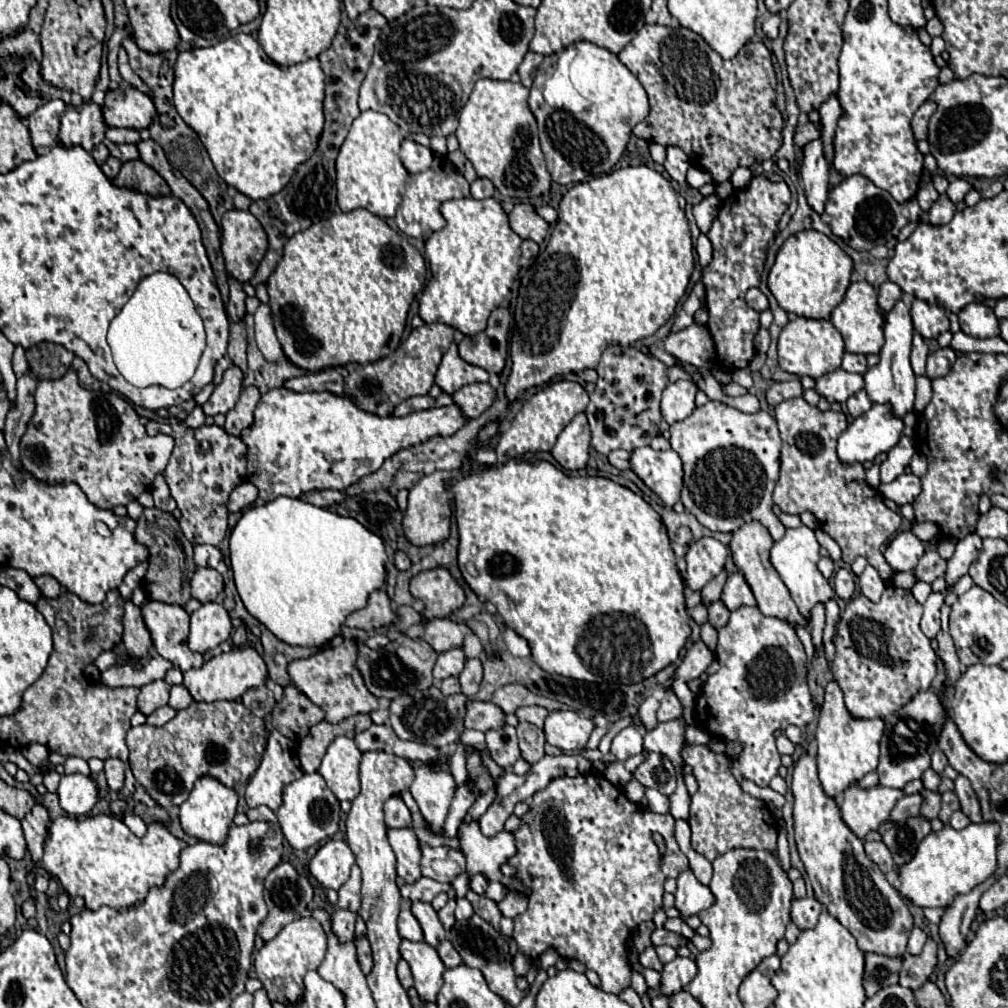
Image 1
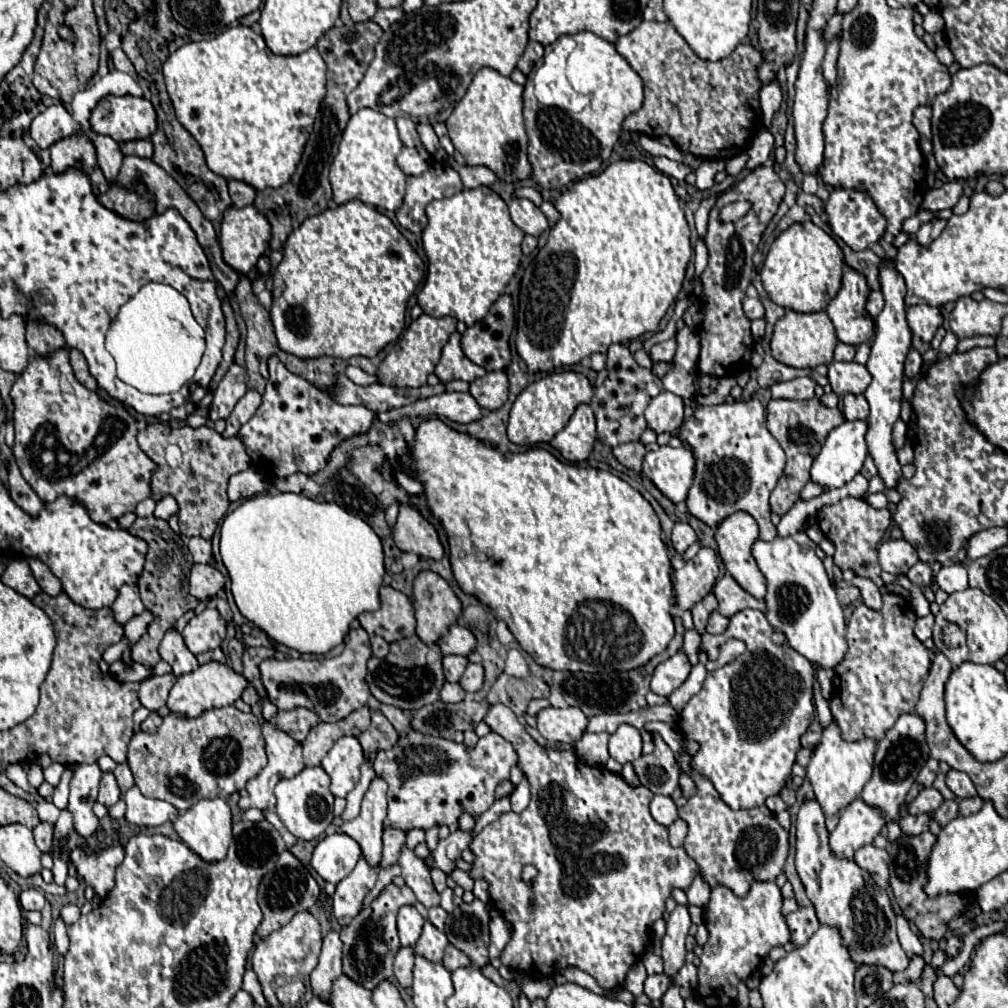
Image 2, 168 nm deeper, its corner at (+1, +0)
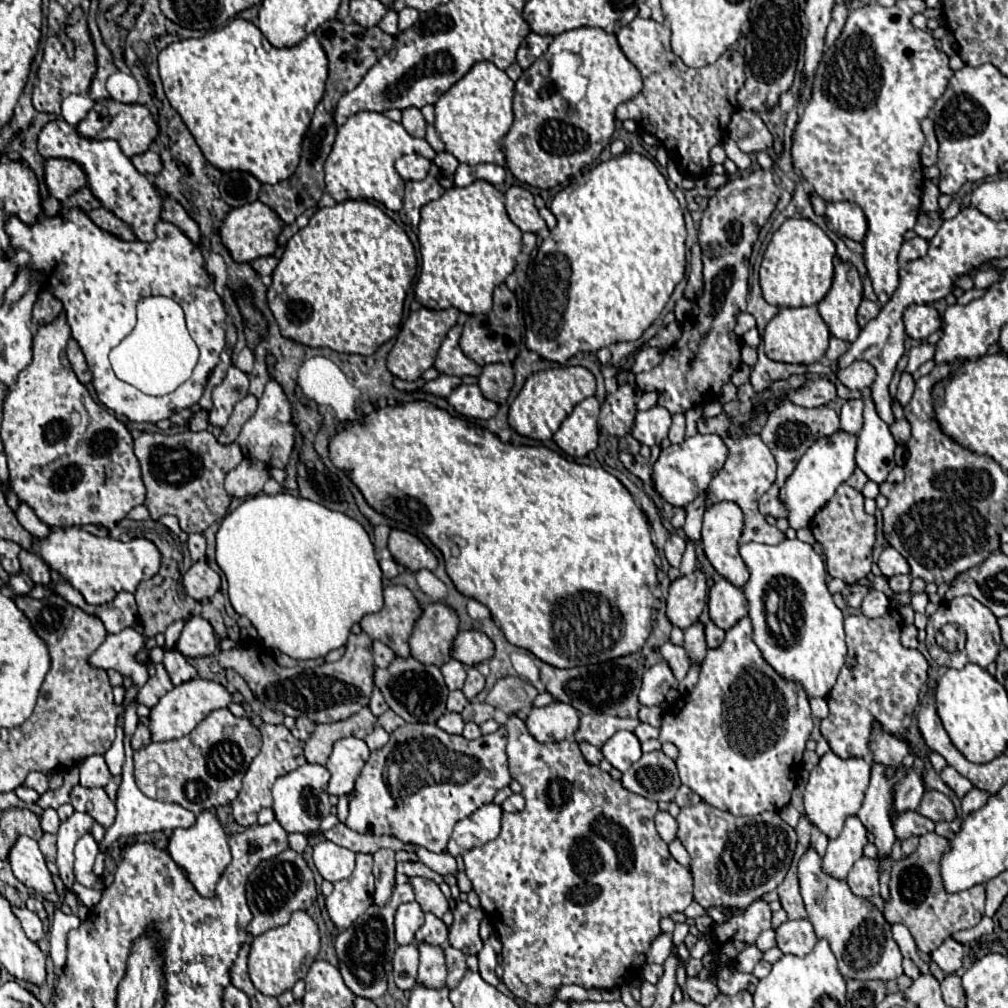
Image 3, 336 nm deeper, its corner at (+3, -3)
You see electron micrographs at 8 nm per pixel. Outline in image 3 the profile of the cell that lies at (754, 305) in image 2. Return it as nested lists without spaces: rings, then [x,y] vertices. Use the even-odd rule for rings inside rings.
[[[743,312],[743,314],[739,314],[739,318],[737,318],[737,326],[735,326],[735,334],[741,338],[749,328],[753,328],[755,326],[755,318],[749,314],[749,312]]]

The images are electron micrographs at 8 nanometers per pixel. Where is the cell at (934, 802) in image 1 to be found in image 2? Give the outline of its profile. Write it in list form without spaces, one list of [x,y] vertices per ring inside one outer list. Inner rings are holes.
[[[917,815],[915,819],[901,819],[899,825],[903,835],[919,835],[929,829],[929,815]]]

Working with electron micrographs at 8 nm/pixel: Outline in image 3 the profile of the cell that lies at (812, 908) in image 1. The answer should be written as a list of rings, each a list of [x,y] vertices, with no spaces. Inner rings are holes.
[[[787,920],[775,930],[775,934],[777,934],[777,948],[783,954],[793,956],[807,956],[817,942],[813,924],[809,920]]]

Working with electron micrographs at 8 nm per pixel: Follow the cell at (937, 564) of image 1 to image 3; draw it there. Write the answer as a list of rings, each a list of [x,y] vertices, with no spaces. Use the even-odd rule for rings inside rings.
[[[909,574],[893,576],[893,578],[889,578],[889,586],[893,592],[907,592],[911,588],[911,576]]]

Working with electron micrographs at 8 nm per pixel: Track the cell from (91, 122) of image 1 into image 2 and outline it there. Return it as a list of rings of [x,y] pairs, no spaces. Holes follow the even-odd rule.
[[[83,133],[57,141],[55,145],[51,145],[49,151],[53,171],[65,171],[65,167],[77,167],[79,171],[87,173],[97,163],[95,147]]]

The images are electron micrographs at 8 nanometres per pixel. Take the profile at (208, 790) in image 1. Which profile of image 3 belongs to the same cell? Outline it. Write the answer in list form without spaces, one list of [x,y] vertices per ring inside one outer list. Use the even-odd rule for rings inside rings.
[[[203,810],[191,828],[175,828],[167,850],[169,850],[171,858],[179,866],[185,868],[187,876],[191,878],[195,890],[199,890],[201,896],[213,894],[215,882],[219,880],[219,876],[223,874],[223,870],[231,862],[231,850],[227,844],[227,834],[225,834],[225,830],[223,830],[223,826],[221,826],[221,822],[213,810]]]

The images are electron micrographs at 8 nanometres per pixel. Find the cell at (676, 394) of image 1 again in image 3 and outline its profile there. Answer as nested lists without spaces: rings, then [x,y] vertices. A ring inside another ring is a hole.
[[[653,406],[645,412],[637,412],[635,416],[635,426],[633,426],[633,436],[647,446],[659,444],[671,428],[671,412],[663,406]]]

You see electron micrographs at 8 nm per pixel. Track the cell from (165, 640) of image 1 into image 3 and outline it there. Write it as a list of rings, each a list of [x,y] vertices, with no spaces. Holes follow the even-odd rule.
[[[165,648],[165,654],[163,654],[163,666],[165,666],[165,670],[167,670],[167,674],[171,676],[171,680],[173,680],[173,684],[175,686],[179,686],[179,684],[183,684],[183,682],[187,682],[187,680],[191,680],[191,678],[195,678],[197,676],[197,670],[187,662],[187,658],[179,652],[179,650],[175,650],[175,648]]]

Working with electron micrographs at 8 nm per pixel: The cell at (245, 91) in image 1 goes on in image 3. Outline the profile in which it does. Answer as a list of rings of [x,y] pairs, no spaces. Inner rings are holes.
[[[235,18],[231,20],[225,28],[211,32],[199,40],[181,40],[181,42],[173,42],[171,46],[167,46],[165,50],[161,50],[159,54],[159,74],[163,80],[163,88],[165,94],[171,102],[171,106],[179,112],[181,120],[185,122],[185,126],[189,128],[189,132],[193,134],[193,138],[197,140],[203,156],[221,172],[233,172],[233,170],[241,170],[241,172],[249,172],[253,174],[261,184],[277,184],[281,180],[289,180],[299,164],[299,156],[301,156],[301,144],[303,144],[303,134],[307,132],[309,124],[311,124],[311,116],[315,112],[315,106],[319,104],[319,100],[325,94],[325,80],[327,80],[327,58],[325,52],[319,44],[319,40],[311,34],[311,38],[305,38],[299,46],[293,48],[275,48],[269,44],[269,40],[261,34],[261,30],[257,26],[253,26],[247,20]]]

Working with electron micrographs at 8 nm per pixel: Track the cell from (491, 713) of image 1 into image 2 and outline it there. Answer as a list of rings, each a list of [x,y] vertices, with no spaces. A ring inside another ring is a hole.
[[[493,705],[489,709],[489,713],[485,715],[485,721],[489,723],[489,727],[499,733],[503,739],[507,739],[517,755],[519,755],[519,761],[517,761],[517,767],[525,773],[529,785],[531,785],[531,803],[529,807],[523,811],[523,813],[503,813],[495,823],[489,823],[483,831],[479,831],[475,835],[475,839],[471,841],[469,849],[473,851],[475,855],[475,861],[471,863],[471,871],[469,875],[473,879],[483,879],[487,883],[487,891],[489,891],[489,897],[491,897],[491,905],[495,911],[499,911],[507,923],[511,923],[511,941],[507,943],[505,951],[501,953],[501,963],[507,965],[509,969],[515,969],[523,975],[529,975],[529,977],[551,977],[553,973],[557,973],[559,969],[565,969],[565,967],[577,967],[585,973],[589,973],[601,989],[613,989],[617,985],[623,985],[625,977],[627,977],[627,971],[631,969],[633,963],[637,963],[645,953],[645,947],[649,943],[649,935],[651,935],[651,925],[653,921],[661,919],[663,911],[665,911],[665,901],[671,897],[671,891],[673,889],[683,889],[687,891],[689,885],[693,883],[695,875],[697,875],[697,863],[683,851],[683,849],[673,849],[669,845],[669,835],[667,835],[667,827],[659,825],[651,813],[649,813],[649,803],[653,799],[653,793],[639,785],[639,787],[633,787],[629,785],[621,775],[617,773],[611,773],[609,769],[601,771],[597,767],[587,767],[585,763],[579,761],[579,757],[575,755],[575,771],[573,771],[573,753],[575,751],[569,751],[569,749],[553,749],[553,747],[541,747],[525,729],[523,723],[519,723],[517,715],[505,707],[505,705]],[[669,859],[675,859],[675,867],[669,867],[667,861]],[[523,865],[533,865],[537,869],[537,877],[531,881],[531,885],[527,885],[521,877],[521,869]],[[535,901],[535,903],[531,903]]]

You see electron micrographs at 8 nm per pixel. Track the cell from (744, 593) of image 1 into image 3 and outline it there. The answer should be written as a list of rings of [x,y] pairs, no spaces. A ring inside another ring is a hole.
[[[727,580],[713,584],[713,588],[709,590],[709,616],[719,628],[729,630],[739,618],[747,616],[747,612],[747,598],[737,586]]]

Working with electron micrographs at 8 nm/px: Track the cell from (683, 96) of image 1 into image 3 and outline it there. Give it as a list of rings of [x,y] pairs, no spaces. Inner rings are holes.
[[[639,16],[629,26],[621,28],[621,32],[617,34],[623,54],[643,76],[643,90],[639,92],[637,98],[633,98],[617,108],[617,118],[621,122],[633,120],[643,132],[657,136],[661,140],[661,144],[665,146],[665,150],[669,152],[669,156],[685,172],[685,176],[697,178],[711,170],[709,150],[715,144],[721,144],[727,140],[727,128],[729,128],[731,116],[739,110],[737,92],[745,84],[745,58],[737,50],[727,50],[715,64],[703,66],[701,70],[689,68],[683,64],[683,60],[679,56],[673,54],[669,38],[671,38],[671,30],[665,24],[657,24],[655,20],[643,20]]]

